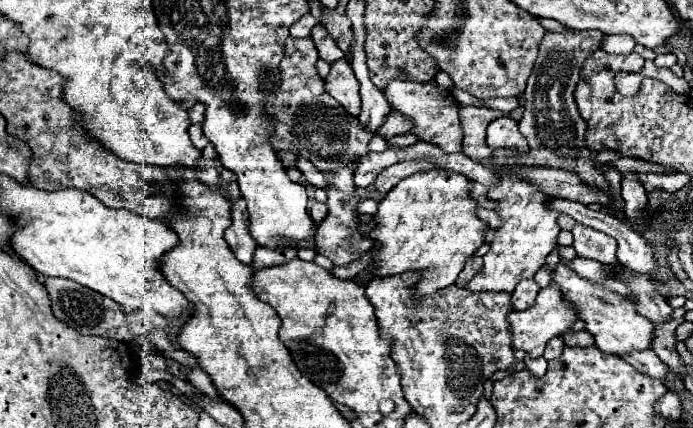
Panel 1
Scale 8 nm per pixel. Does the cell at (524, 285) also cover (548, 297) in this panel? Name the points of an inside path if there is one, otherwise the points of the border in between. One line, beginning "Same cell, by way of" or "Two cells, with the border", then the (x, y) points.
Two cells, with the border (513, 311), (523, 311), (529, 308), (529, 306), (532, 306), (535, 303), (537, 294), (542, 289)

